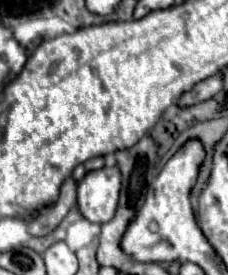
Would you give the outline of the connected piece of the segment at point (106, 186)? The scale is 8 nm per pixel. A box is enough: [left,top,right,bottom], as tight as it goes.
[78,166,122,224]

